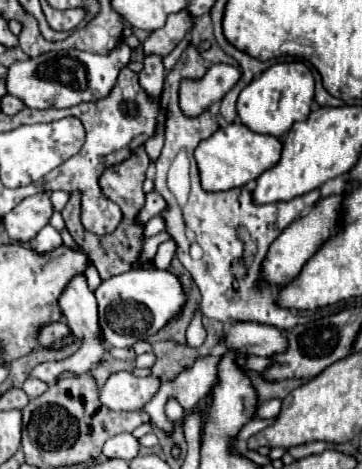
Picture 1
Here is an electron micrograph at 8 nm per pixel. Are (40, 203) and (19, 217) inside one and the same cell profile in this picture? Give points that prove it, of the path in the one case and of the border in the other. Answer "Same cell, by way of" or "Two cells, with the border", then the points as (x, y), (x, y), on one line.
Same cell, by way of (23, 211)

